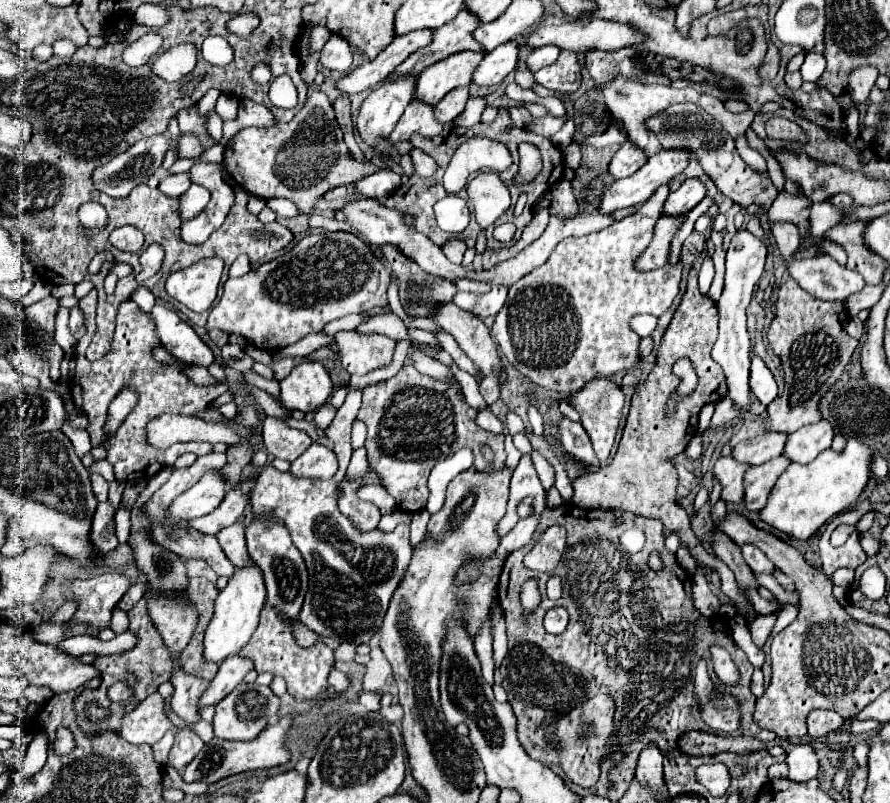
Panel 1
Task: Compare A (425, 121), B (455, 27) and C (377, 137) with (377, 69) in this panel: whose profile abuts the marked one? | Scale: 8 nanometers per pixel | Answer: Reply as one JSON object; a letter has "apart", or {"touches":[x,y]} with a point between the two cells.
{"A":"apart","B":{"touches":[411,52]},"C":{"touches":[379,84]}}

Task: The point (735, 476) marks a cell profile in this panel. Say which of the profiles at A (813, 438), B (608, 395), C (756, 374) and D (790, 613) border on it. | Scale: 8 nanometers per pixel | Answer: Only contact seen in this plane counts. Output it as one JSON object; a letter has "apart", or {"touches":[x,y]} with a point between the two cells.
{"A":"apart","B":"apart","C":"apart","D":"apart"}

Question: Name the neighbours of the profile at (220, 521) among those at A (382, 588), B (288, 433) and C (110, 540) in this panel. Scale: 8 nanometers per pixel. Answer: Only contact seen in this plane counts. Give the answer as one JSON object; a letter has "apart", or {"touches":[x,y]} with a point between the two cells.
{"A":{"touches":[252,489]},"B":"apart","C":"apart"}

